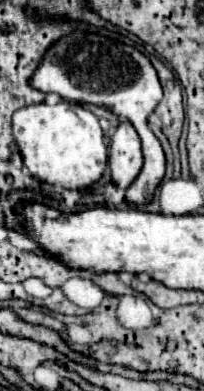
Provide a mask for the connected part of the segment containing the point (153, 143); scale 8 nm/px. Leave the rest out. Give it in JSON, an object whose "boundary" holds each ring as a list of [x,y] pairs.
{"boundary":[[[73,30],[71,34],[59,38],[59,42],[53,42],[51,50],[43,54],[43,62],[39,64],[39,70],[35,70],[31,86],[35,86],[35,90],[41,90],[45,94],[53,92],[65,100],[107,108],[109,112],[129,120],[143,142],[145,164],[137,180],[127,188],[127,202],[143,206],[153,200],[155,190],[165,176],[165,154],[159,140],[147,126],[147,116],[155,110],[155,106],[163,98],[157,72],[149,62],[149,58],[145,58],[133,46],[115,44],[107,38],[101,38],[99,34]]]}

